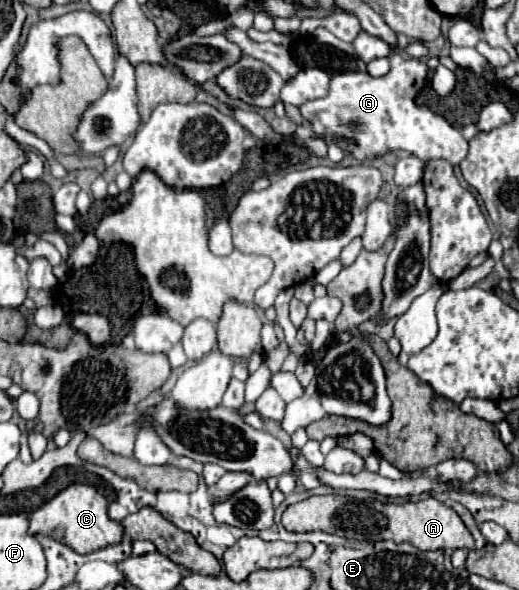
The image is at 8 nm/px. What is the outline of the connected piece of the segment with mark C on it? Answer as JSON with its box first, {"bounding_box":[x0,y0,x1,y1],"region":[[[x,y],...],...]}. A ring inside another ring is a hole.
{"bounding_box":[28,483,124,555],"region":[[[72,483],[70,487],[66,487],[54,499],[40,505],[30,515],[28,533],[32,533],[32,535],[42,533],[84,555],[84,553],[92,553],[102,547],[120,543],[124,529],[118,521],[108,517],[108,501],[96,487],[84,485],[84,483]]]}

